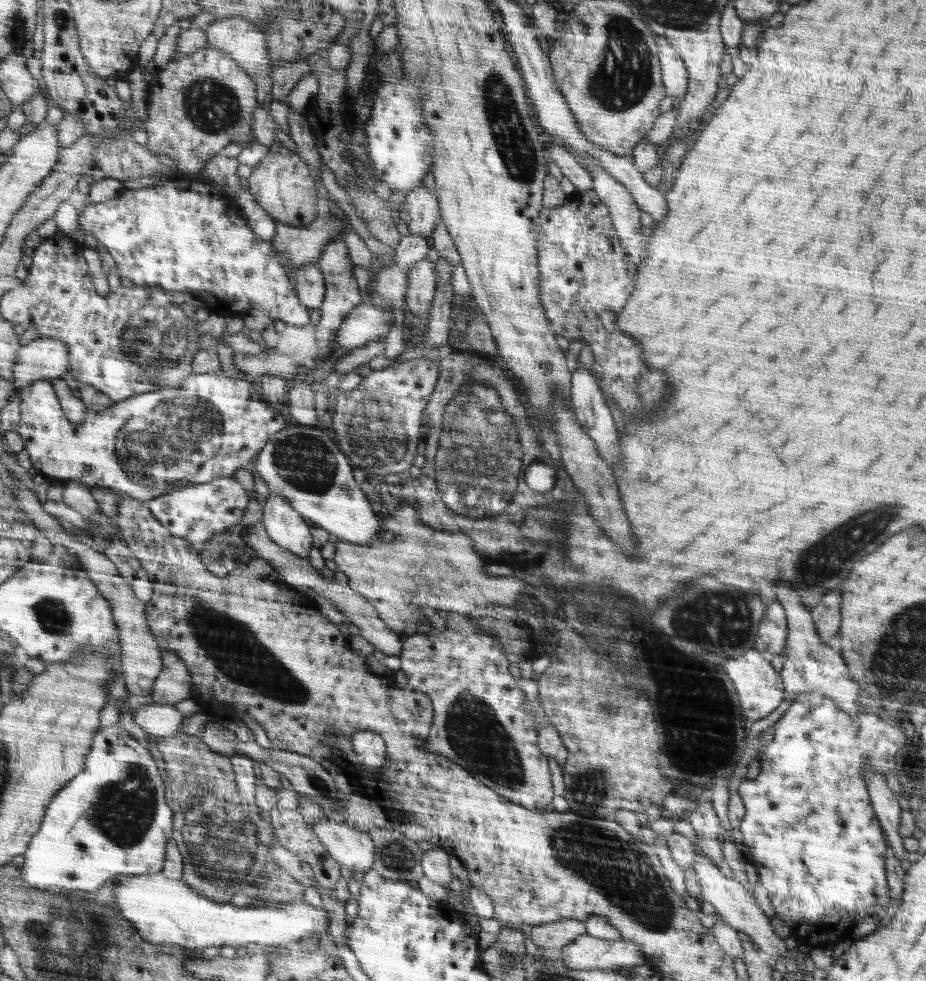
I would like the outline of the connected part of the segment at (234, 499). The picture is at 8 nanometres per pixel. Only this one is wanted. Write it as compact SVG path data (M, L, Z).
M235 476L220 477L206 484L186 486L168 496L162 495L149 504L156 518L160 518L160 522L168 526L172 534L188 539L194 546L202 547L218 534L229 534L228 530L232 530L232 526L242 520L248 506L248 494Z

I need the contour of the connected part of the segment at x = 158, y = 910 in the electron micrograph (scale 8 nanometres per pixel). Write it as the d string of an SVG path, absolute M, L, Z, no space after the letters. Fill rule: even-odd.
M163 872L151 875L123 875L115 879L118 885L118 912L135 924L139 933L152 944L181 944L195 948L208 948L209 946L230 945L235 948L247 946L249 948L270 947L286 945L308 936L320 938L322 932L331 929L328 922L328 913L321 907L313 907L305 901L289 902L286 905L260 905L240 907L232 903L216 902L207 895L200 894L183 880L168 878Z

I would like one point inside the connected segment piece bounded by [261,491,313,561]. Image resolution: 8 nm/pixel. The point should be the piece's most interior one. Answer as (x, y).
(285, 526)

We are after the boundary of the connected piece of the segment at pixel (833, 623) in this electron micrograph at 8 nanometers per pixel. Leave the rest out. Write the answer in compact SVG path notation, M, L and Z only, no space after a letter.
M841 587L826 593L815 606L811 605L812 620L822 643L828 644L830 638L834 638L834 635L839 632L841 625Z

